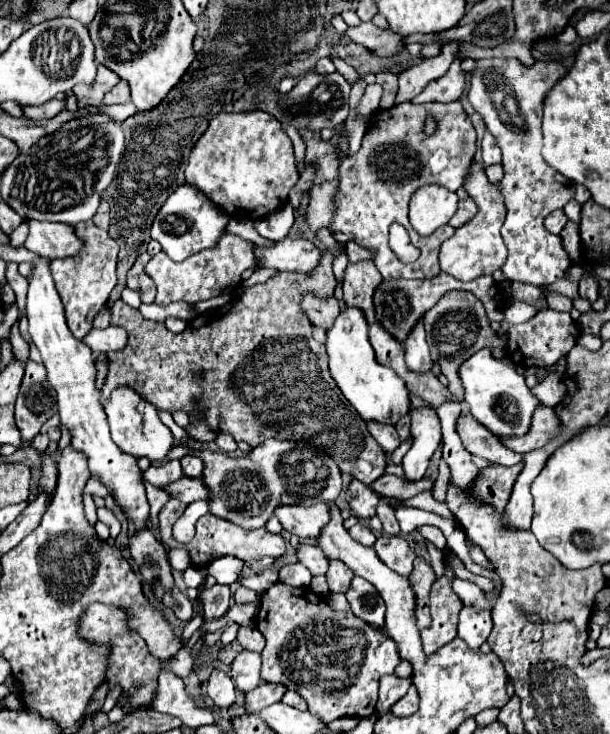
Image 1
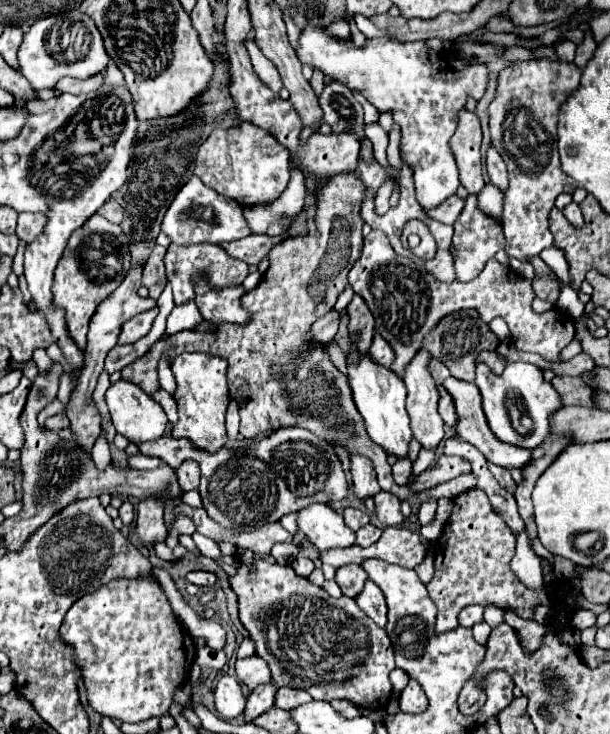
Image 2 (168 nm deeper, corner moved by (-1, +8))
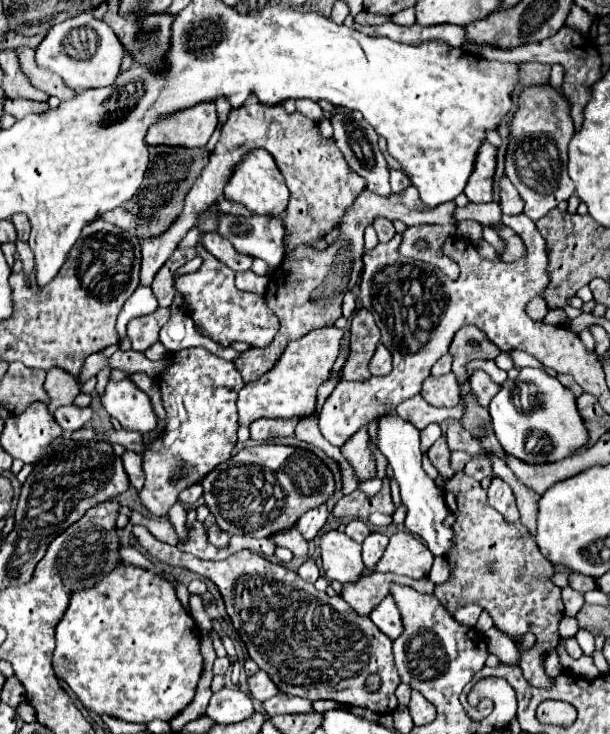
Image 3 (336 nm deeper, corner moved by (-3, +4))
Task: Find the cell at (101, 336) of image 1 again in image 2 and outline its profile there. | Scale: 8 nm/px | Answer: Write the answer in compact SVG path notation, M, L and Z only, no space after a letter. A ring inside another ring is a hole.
M152 308L148 312L136 314L128 322L124 322L122 332L118 336L118 344L134 344L142 336L146 336L150 332L150 328L152 328L152 322L154 322L156 314L158 314L158 308Z

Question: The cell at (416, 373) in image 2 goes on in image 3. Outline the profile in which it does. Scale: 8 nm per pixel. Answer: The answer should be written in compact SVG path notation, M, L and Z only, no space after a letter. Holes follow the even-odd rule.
M430 424L420 432L420 450L422 454L426 454L430 450L430 446L442 436L442 430L438 424Z

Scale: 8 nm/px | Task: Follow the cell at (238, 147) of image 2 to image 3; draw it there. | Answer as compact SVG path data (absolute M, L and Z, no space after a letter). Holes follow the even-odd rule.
M252 150L244 156L244 160L234 168L232 178L226 184L224 198L244 204L250 212L258 216L282 216L288 206L288 188L286 182L274 162L274 158L266 150Z

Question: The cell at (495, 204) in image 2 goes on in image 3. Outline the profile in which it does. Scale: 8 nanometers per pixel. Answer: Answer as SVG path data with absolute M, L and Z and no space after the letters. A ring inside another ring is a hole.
M464 220L464 222L456 224L456 236L466 238L476 244L482 238L482 224L478 224L474 220Z

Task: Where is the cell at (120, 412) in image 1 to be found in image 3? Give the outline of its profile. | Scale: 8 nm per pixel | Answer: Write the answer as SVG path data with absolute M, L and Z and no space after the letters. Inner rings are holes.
M110 380L102 394L102 406L126 430L136 430L142 434L156 430L158 418L152 404L132 380Z

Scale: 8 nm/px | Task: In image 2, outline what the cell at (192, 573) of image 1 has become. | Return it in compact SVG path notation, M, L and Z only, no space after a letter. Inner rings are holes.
M190 572L186 578L188 578L188 582L196 584L196 586L204 586L204 588L212 588L218 582L214 572Z

